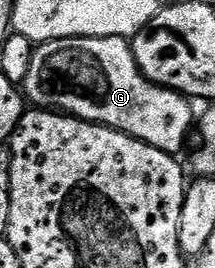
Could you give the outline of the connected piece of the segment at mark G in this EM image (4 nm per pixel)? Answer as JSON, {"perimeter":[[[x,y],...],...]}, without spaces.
{"perimeter":[[[76,37],[37,44],[26,67],[24,95],[35,108],[54,109],[136,137],[177,156],[186,143],[196,111],[179,91],[157,87],[140,73],[130,43],[120,37]]]}

